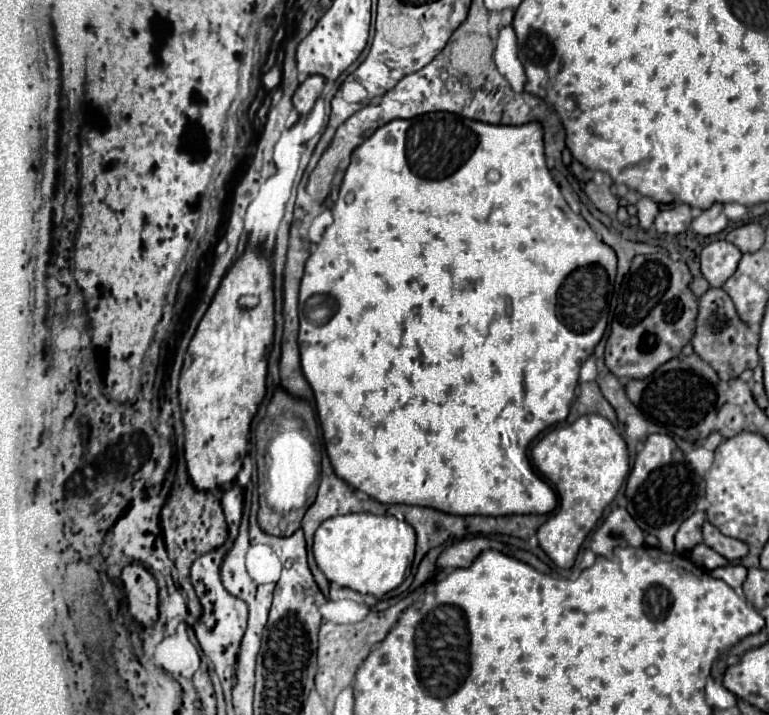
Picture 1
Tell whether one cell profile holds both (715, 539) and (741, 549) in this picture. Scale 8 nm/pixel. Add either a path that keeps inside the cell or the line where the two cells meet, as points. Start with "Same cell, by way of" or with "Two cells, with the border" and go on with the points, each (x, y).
Same cell, by way of (737, 546)

